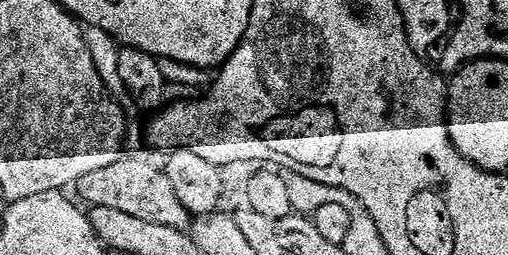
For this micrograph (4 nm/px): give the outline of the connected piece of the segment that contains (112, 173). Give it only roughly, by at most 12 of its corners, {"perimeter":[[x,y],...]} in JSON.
{"perimeter":[[122,157],[75,185],[80,202],[190,230],[168,174]]}

